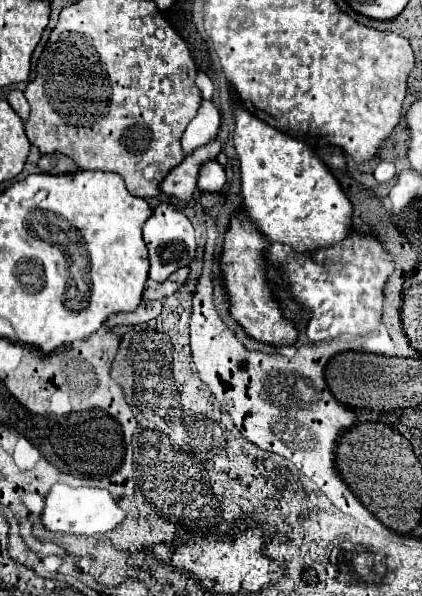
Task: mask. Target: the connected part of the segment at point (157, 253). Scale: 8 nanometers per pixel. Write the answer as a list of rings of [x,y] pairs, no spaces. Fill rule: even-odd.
[[[161,203],[157,209],[153,209],[153,215],[147,219],[143,227],[143,239],[149,249],[149,259],[151,259],[149,277],[155,281],[165,281],[173,271],[187,267],[195,259],[195,249],[197,249],[195,229],[191,221],[169,203]]]

